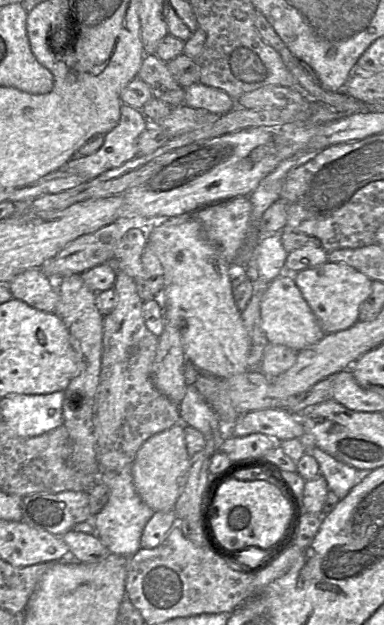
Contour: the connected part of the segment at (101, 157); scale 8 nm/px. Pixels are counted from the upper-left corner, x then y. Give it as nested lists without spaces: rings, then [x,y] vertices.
[[[122,103],[119,123],[105,134],[99,150],[87,156],[74,155],[62,169],[68,169],[70,172],[74,172],[88,181],[110,169],[123,165],[138,155],[138,138],[147,129],[148,122],[142,110]]]

